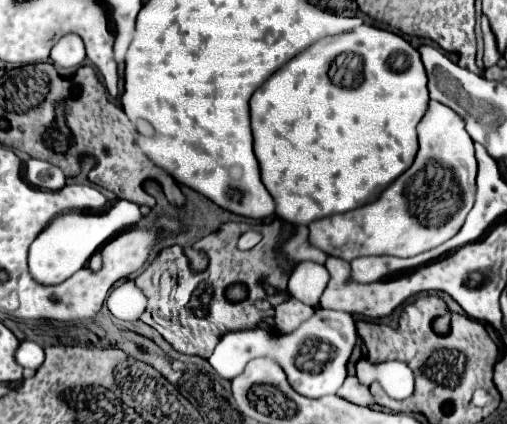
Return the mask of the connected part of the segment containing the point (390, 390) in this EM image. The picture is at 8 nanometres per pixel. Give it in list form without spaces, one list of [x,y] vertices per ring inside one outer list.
[[[361,358],[357,362],[357,378],[365,386],[379,382],[383,386],[383,390],[395,400],[409,398],[413,394],[413,386],[415,386],[413,370],[405,362],[399,362],[399,360],[373,364],[367,358]]]

